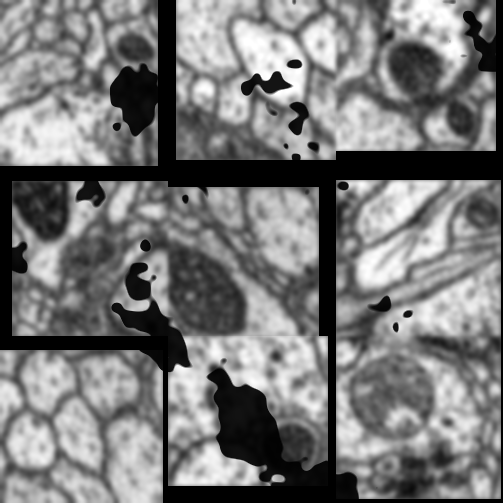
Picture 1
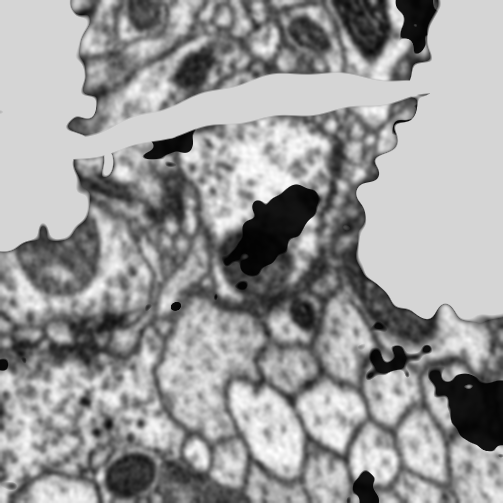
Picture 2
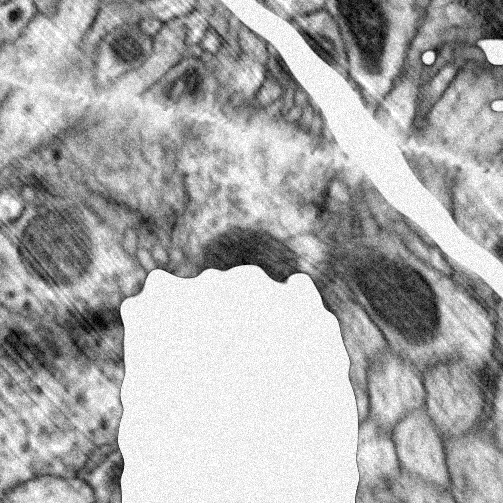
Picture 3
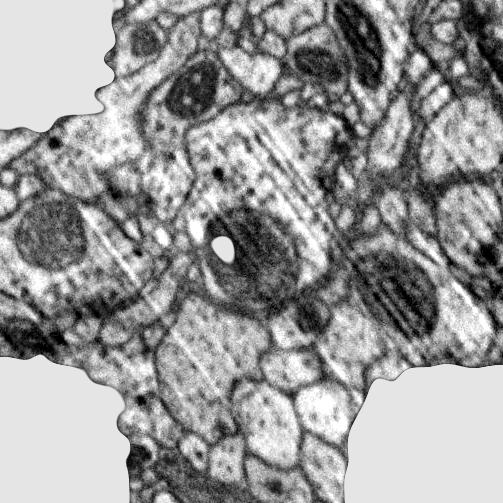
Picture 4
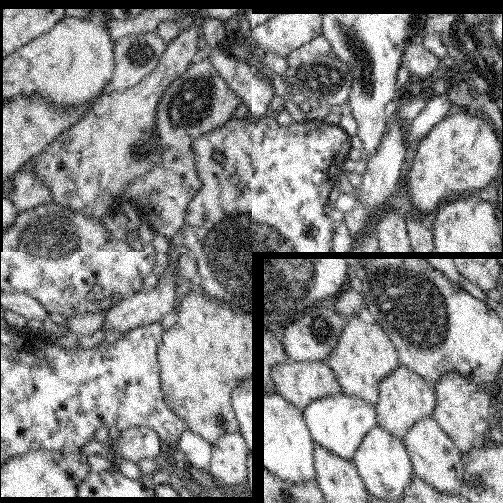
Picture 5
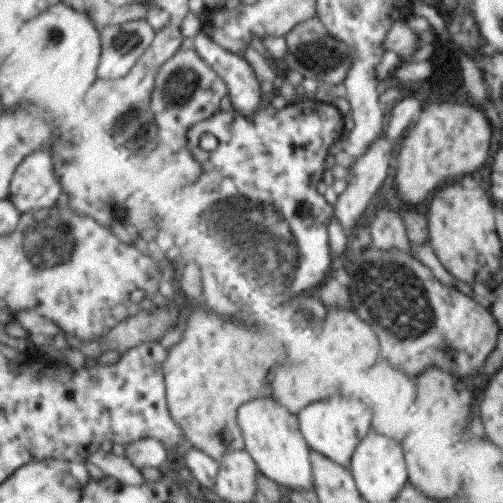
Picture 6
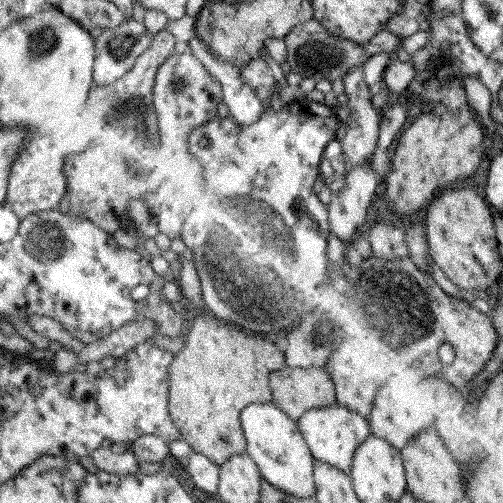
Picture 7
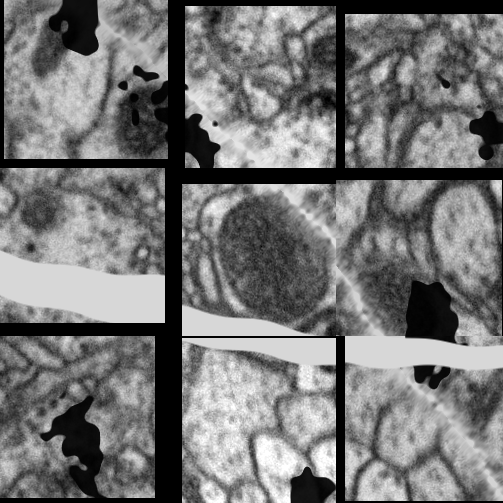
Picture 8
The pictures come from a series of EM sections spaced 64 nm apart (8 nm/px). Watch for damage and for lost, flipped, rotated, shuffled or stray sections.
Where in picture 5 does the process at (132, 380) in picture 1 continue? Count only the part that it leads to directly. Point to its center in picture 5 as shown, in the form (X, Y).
(463, 411)

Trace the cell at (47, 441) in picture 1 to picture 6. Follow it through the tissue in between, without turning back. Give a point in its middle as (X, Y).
(377, 466)

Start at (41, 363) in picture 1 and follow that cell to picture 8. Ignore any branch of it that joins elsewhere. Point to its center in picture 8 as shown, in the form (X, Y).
(406, 438)

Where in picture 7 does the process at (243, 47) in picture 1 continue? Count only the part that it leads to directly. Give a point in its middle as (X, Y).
(274, 440)

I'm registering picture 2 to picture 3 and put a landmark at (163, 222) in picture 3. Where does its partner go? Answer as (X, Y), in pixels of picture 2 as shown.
(168, 213)

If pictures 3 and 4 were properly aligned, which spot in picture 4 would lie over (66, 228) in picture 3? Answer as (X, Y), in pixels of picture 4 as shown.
(64, 218)

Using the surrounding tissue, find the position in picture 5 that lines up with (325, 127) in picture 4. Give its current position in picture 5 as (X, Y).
(323, 140)

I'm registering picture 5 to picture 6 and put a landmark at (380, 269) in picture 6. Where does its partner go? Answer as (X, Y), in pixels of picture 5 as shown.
(399, 282)

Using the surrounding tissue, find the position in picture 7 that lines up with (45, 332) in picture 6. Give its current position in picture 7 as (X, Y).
(46, 332)

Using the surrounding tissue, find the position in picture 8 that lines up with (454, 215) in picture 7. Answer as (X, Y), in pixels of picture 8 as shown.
(458, 208)

